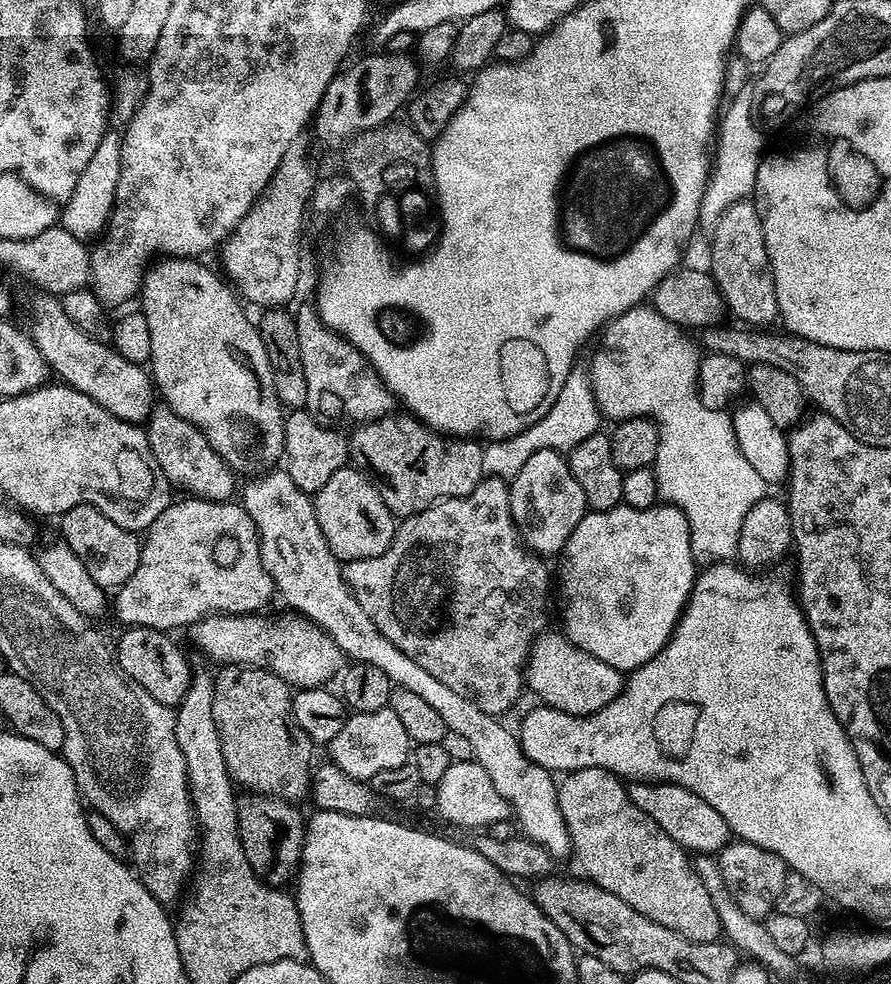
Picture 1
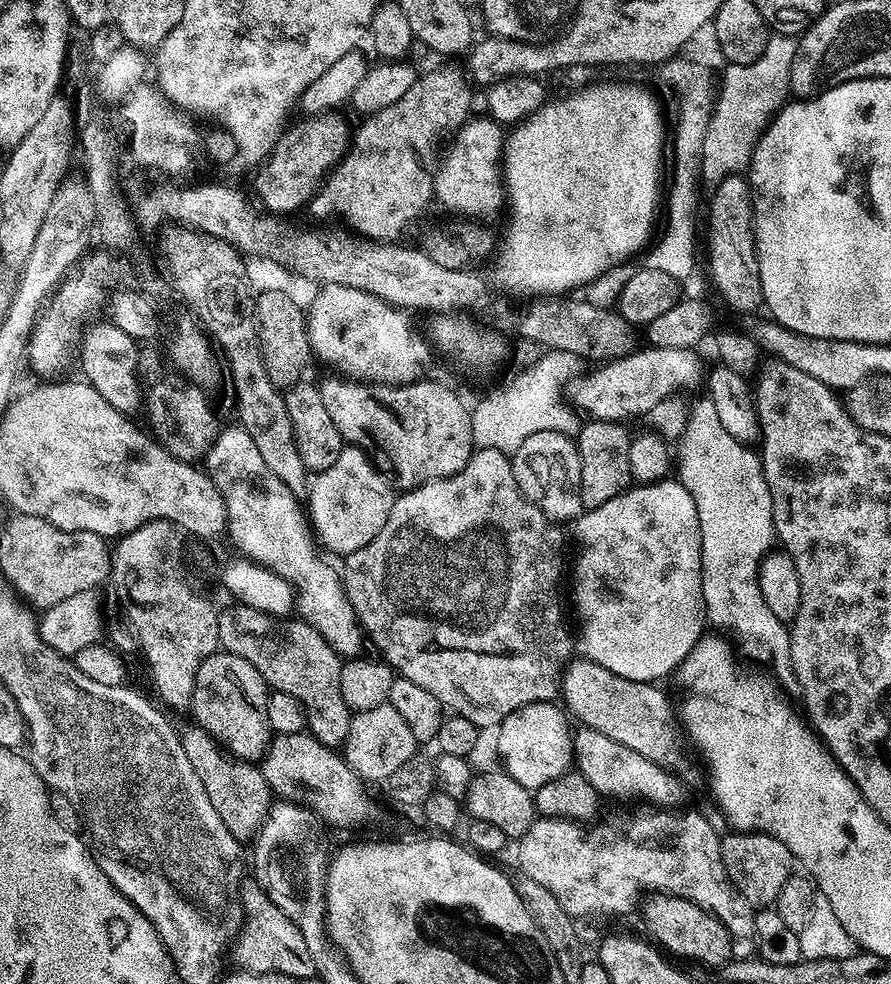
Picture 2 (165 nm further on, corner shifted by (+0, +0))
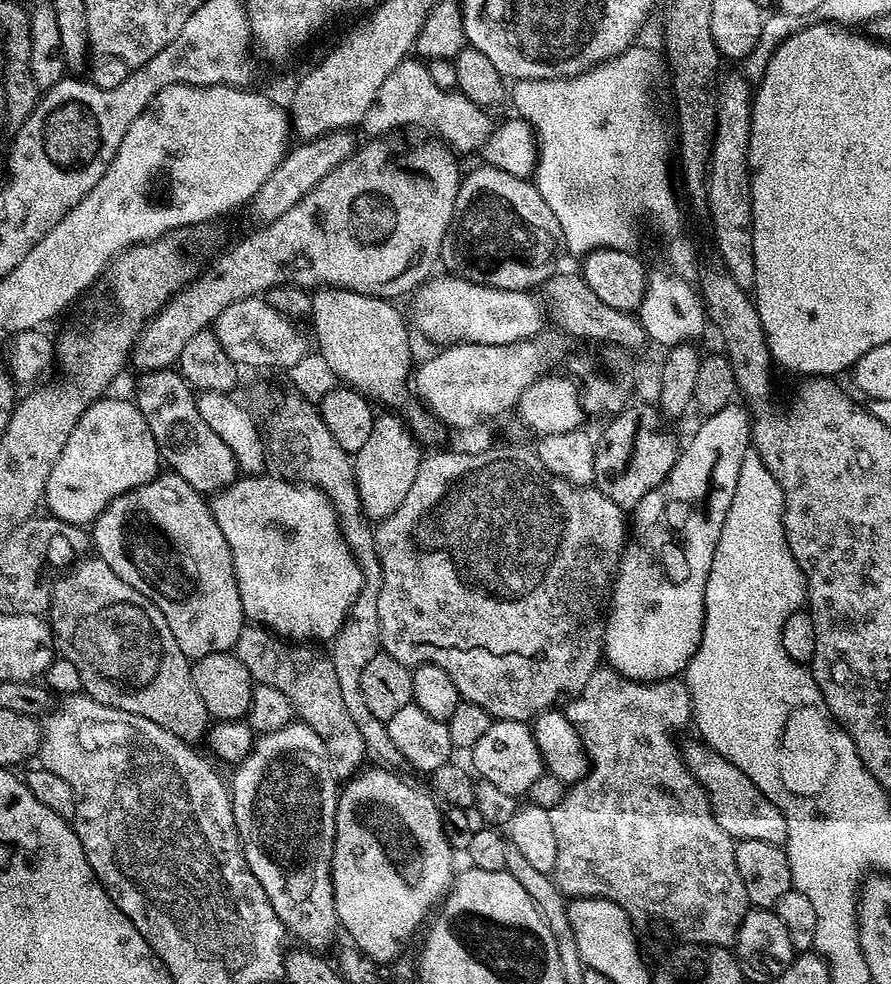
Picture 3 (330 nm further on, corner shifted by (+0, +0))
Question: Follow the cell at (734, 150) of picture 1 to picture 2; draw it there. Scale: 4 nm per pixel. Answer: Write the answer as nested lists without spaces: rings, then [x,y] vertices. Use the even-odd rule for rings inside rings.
[[[772,34],[769,35],[766,50],[762,50],[754,62],[728,64],[725,67],[724,77],[718,80],[716,105],[712,108],[712,117],[706,126],[706,138],[702,142],[700,174],[705,185],[715,186],[727,176],[747,173],[761,133],[781,105],[789,99],[788,79],[796,46],[797,41],[793,37]]]

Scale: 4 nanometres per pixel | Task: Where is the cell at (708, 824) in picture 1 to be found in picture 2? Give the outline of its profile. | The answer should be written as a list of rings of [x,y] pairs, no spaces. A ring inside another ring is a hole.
[[[577,727],[572,737],[572,750],[575,767],[601,797],[637,796],[648,803],[645,805],[660,810],[676,810],[683,805],[680,803],[684,800],[684,786],[672,777],[675,775],[669,769],[650,762],[650,758],[642,758],[642,754],[606,738],[606,734],[598,730]]]

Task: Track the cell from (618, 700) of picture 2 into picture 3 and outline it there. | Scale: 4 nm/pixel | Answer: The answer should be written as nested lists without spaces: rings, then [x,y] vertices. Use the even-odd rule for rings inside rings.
[[[703,742],[683,745],[682,755],[684,765],[694,774],[694,778],[702,786],[705,796],[708,798],[708,805],[712,808],[714,818],[726,834],[730,834],[733,840],[757,840],[758,842],[770,842],[781,846],[786,842],[788,831],[786,830],[786,818],[738,766],[732,762],[726,762],[722,754],[708,747]]]

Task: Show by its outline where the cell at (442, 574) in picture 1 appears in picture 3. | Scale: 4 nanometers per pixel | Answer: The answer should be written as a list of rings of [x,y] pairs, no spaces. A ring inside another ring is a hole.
[[[512,444],[509,448],[493,446],[484,453],[460,453],[447,450],[447,452],[436,452],[433,456],[425,455],[418,466],[418,474],[414,474],[414,482],[410,486],[410,491],[406,493],[406,498],[402,501],[402,506],[398,506],[398,510],[394,510],[394,514],[390,514],[384,520],[379,521],[375,525],[374,531],[376,533],[378,558],[382,566],[380,593],[378,594],[378,622],[380,623],[381,649],[393,656],[394,659],[397,659],[398,662],[407,666],[415,666],[417,664],[442,666],[442,670],[446,670],[446,674],[450,674],[450,678],[454,678],[454,686],[458,686],[458,694],[461,700],[469,700],[478,706],[482,706],[482,710],[486,710],[496,720],[522,720],[528,722],[537,716],[538,713],[549,711],[555,705],[552,703],[560,695],[568,698],[573,694],[579,694],[586,686],[586,682],[590,682],[590,678],[595,674],[596,669],[601,667],[604,655],[606,601],[609,599],[612,590],[612,581],[620,567],[620,555],[624,553],[624,545],[626,543],[626,512],[625,509],[619,508],[614,502],[610,502],[610,498],[606,498],[606,494],[602,494],[595,486],[577,486],[566,482],[562,478],[558,478],[554,474],[550,474],[550,470],[546,470],[546,466],[542,466],[542,462],[536,457],[536,453],[531,447],[519,448],[518,445]]]

